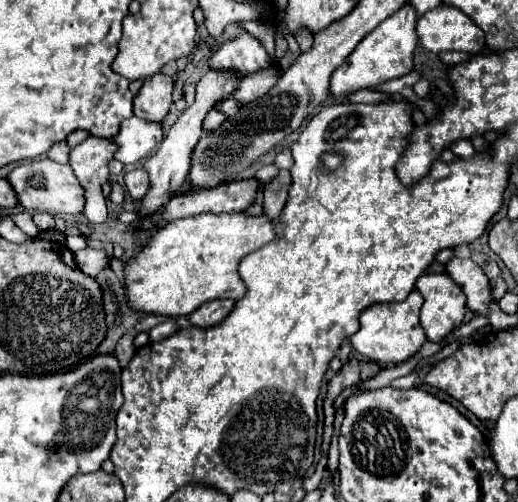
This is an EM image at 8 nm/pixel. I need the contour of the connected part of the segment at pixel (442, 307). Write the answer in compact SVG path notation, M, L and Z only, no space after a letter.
M424 273L416 281L424 297L420 321L428 341L442 341L452 329L462 325L466 315L466 295L448 273Z

